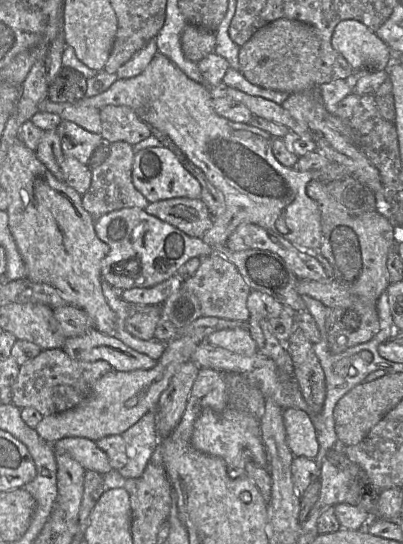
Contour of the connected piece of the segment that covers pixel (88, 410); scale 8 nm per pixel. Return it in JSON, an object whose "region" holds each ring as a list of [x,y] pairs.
{"region":[[[177,335],[166,343],[163,355],[149,370],[129,372],[110,371],[94,385],[91,393],[77,406],[49,416],[36,426],[36,431],[48,443],[54,443],[66,437],[84,437],[94,441],[105,436],[121,435],[133,426],[144,414],[155,411],[161,394],[166,390],[171,378],[180,366],[191,360],[191,356],[200,342],[188,335]]]}

